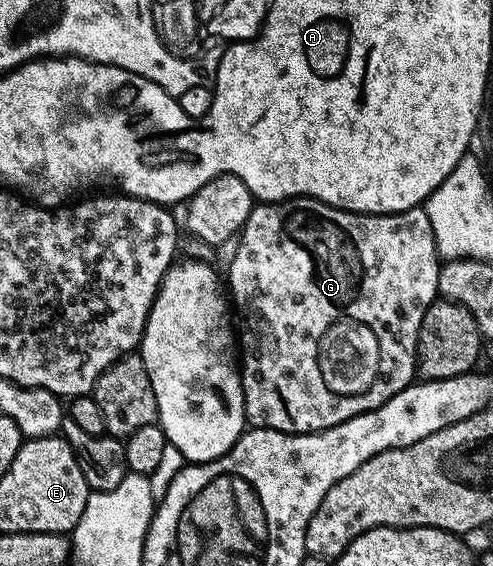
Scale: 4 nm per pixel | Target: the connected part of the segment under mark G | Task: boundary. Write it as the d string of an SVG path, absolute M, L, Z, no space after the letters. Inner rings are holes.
M288 198L286 202L265 202L252 205L251 215L238 235L239 247L231 258L231 286L229 282L229 298L237 315L237 342L241 347L241 377L243 380L243 416L252 427L261 430L280 430L286 434L314 434L317 430L328 430L353 416L361 416L370 410L381 408L385 400L397 396L406 386L417 378L417 355L419 352L419 333L421 320L425 312L436 301L439 294L439 268L441 259L435 247L433 224L429 224L426 209L416 208L400 214L354 214L352 210L338 210L316 198ZM341 319L357 320L365 324L377 336L377 360L375 371L370 375L373 384L360 394L342 394L333 392L329 384L325 384L325 376L321 376L319 367L319 342Z

